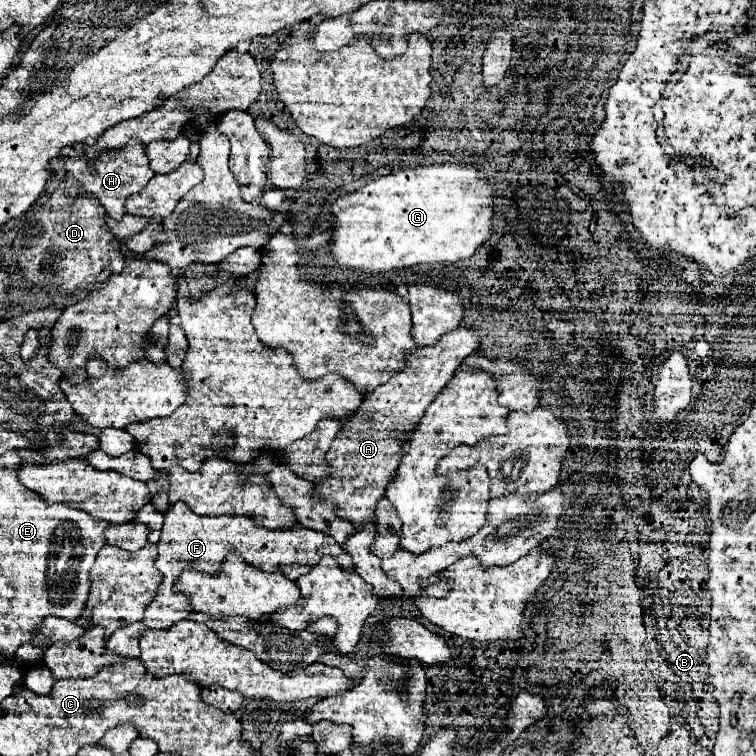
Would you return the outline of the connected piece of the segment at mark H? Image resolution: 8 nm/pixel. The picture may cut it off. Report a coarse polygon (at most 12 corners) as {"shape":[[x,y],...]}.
{"shape":[[129,139],[95,159],[65,159],[71,201],[93,195],[113,219],[155,173]]}

